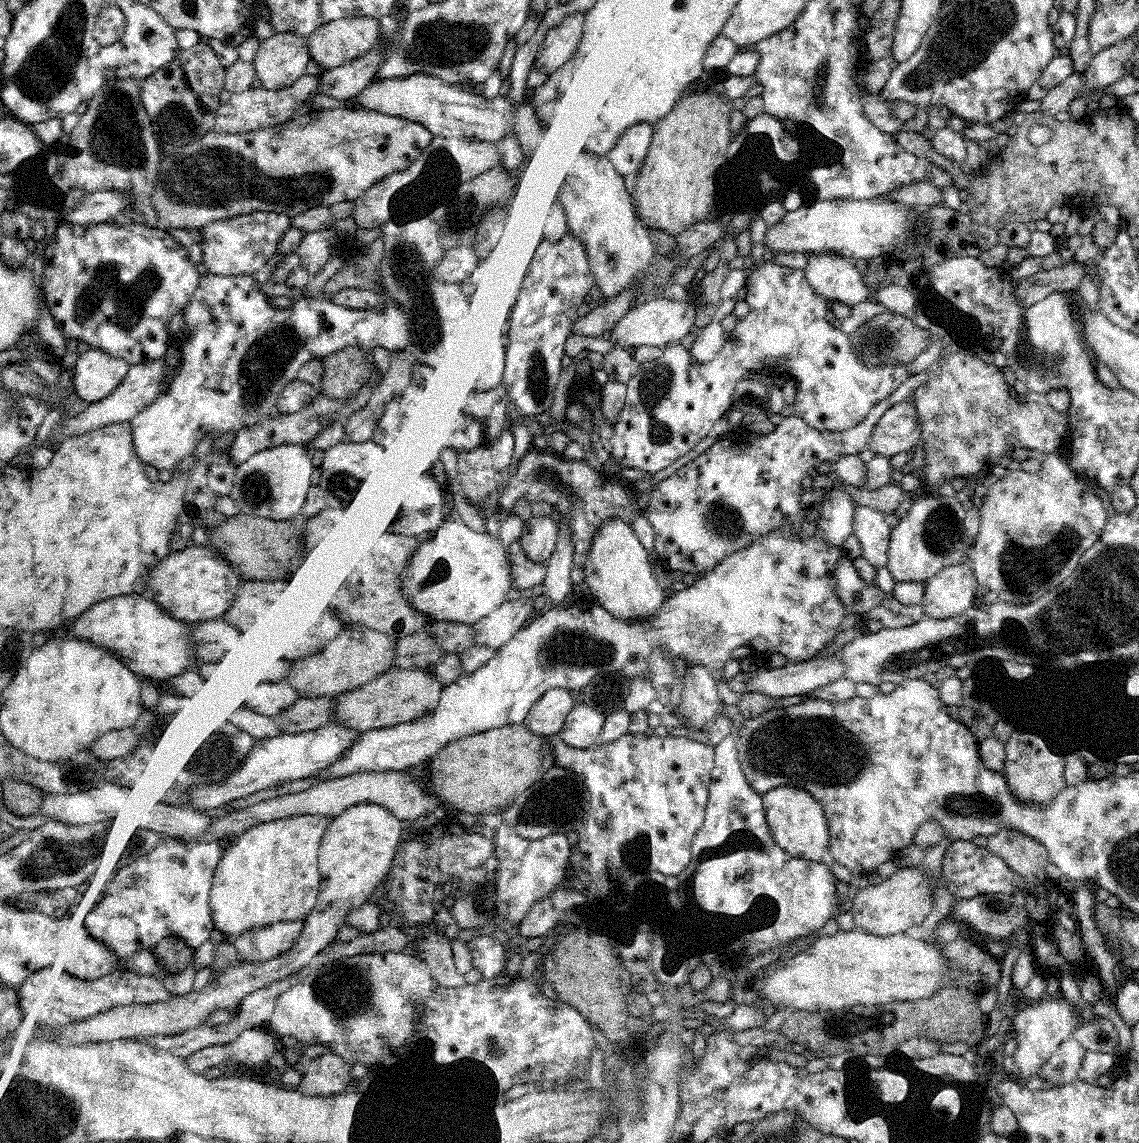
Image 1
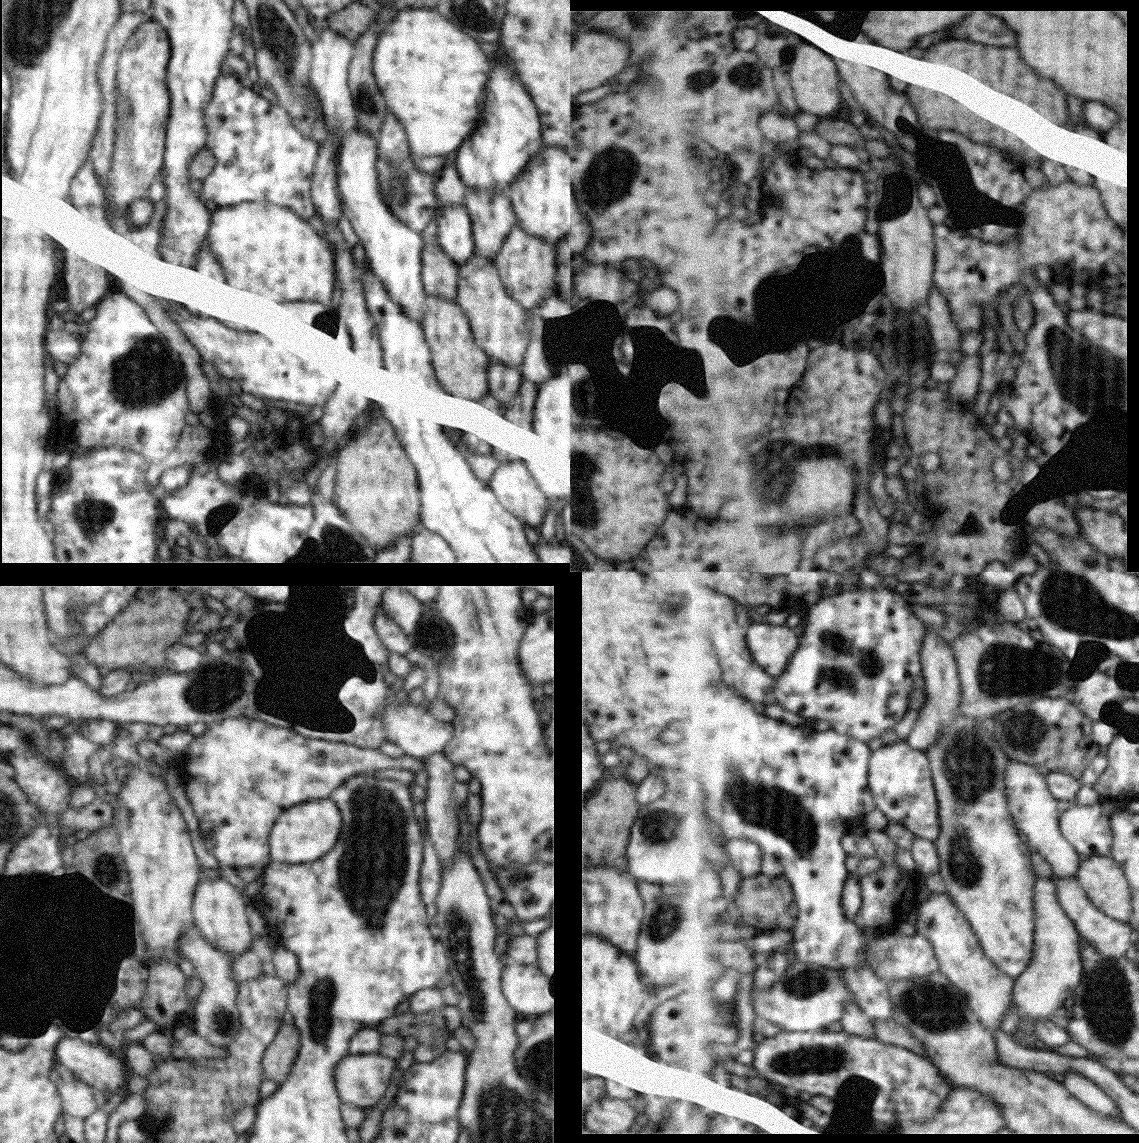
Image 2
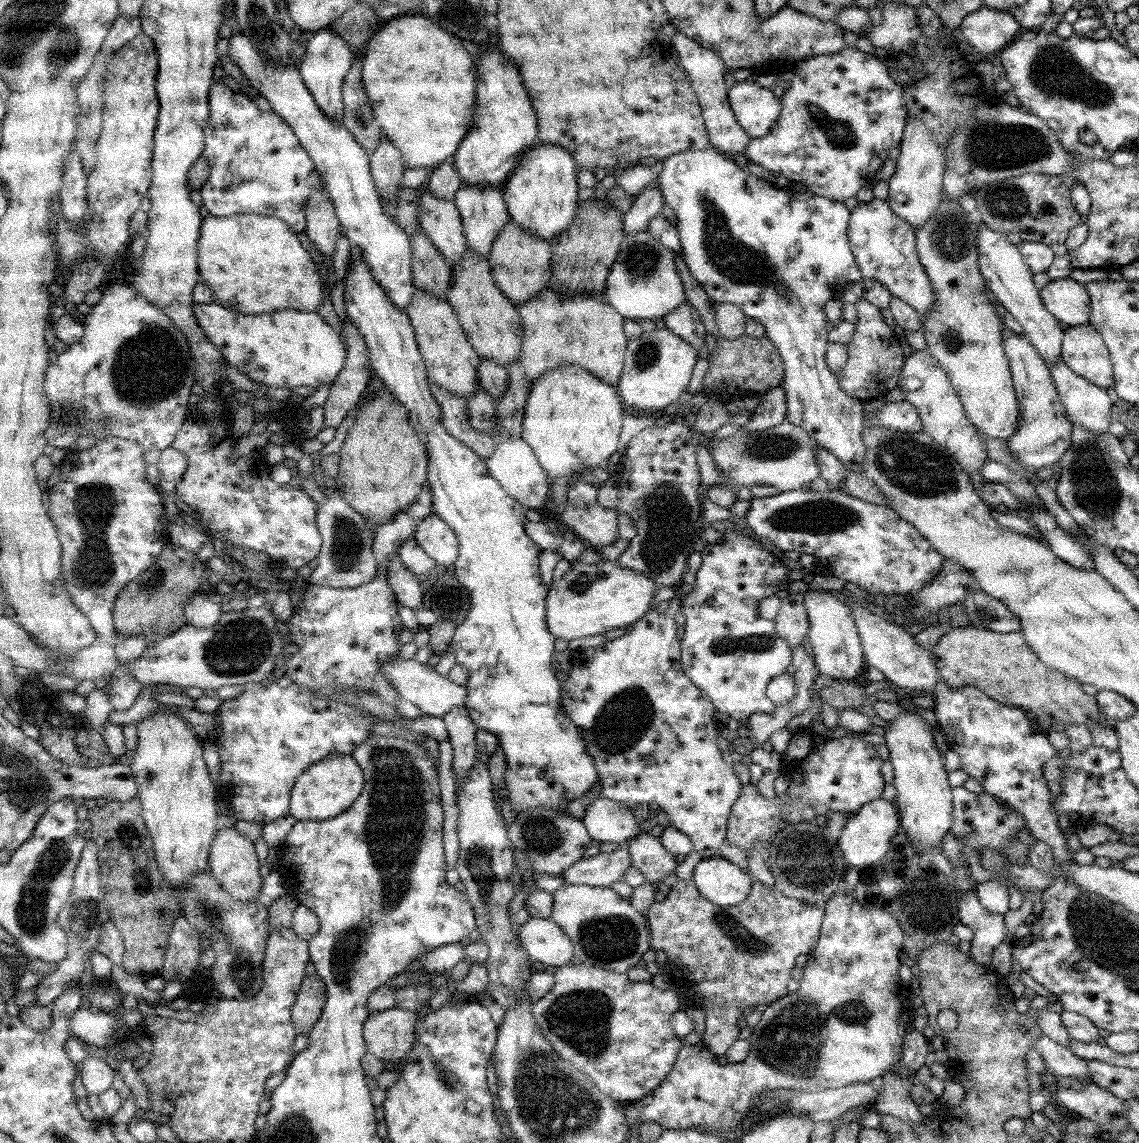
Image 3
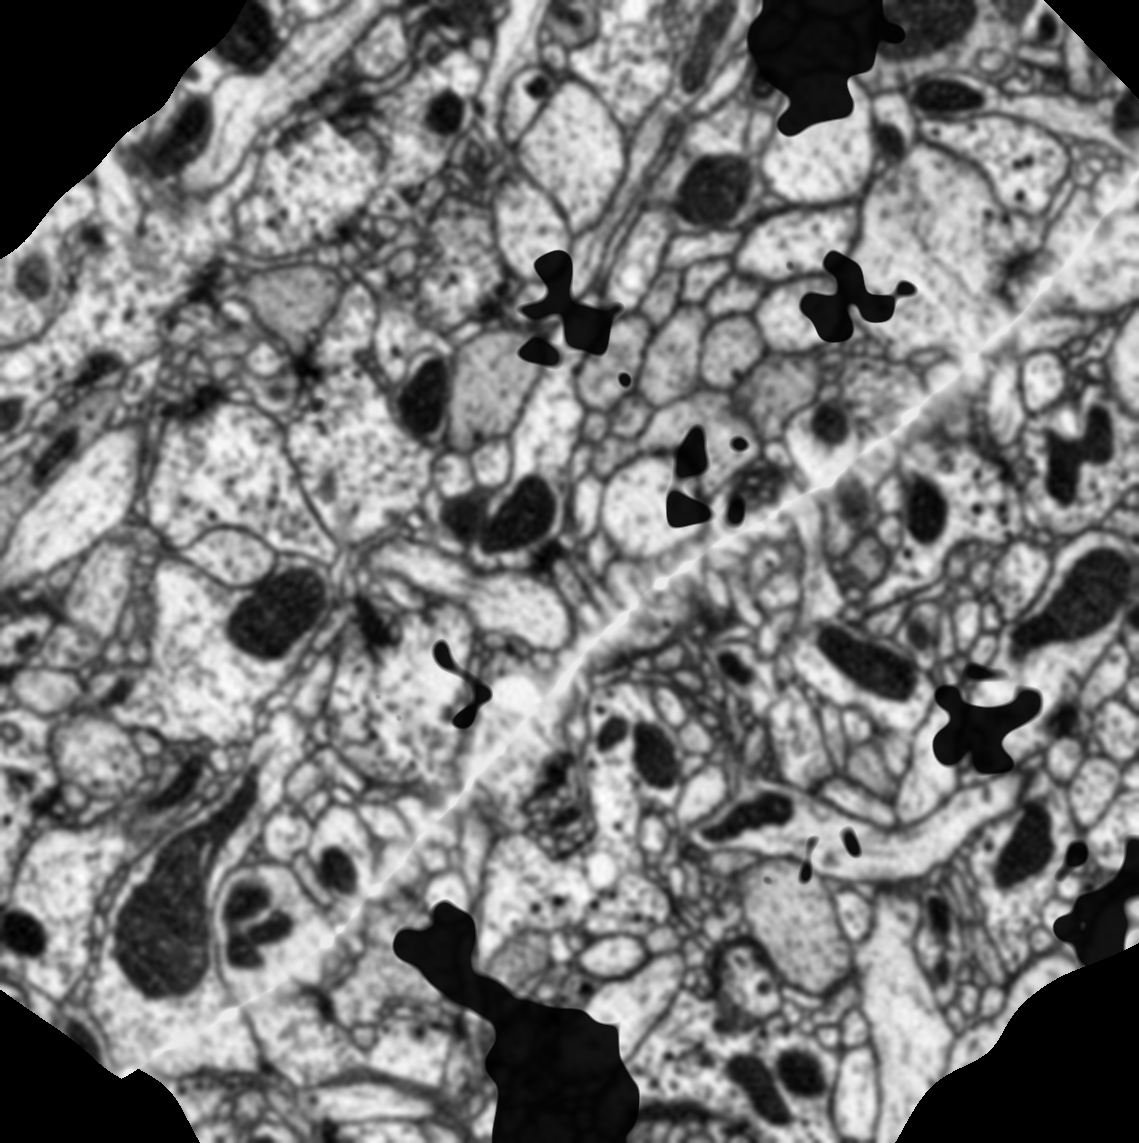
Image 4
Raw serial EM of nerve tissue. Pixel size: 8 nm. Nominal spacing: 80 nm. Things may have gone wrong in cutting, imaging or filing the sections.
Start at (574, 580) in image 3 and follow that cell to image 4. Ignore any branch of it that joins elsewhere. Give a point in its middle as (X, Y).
(514, 605)

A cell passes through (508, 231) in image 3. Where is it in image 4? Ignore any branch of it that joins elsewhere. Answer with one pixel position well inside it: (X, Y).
(732, 349)

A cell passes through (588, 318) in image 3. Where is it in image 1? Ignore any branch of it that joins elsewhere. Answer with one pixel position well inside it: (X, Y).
(370, 560)

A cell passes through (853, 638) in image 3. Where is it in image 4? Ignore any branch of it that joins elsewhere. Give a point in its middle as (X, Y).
(701, 794)

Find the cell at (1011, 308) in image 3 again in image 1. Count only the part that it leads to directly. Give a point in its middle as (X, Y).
(250, 110)

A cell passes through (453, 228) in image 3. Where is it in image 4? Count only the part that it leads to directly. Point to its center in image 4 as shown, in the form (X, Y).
(698, 282)

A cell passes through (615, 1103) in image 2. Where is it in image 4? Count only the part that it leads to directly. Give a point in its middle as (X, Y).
(627, 583)

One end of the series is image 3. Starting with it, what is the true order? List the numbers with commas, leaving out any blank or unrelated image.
3, 2, 1, 4

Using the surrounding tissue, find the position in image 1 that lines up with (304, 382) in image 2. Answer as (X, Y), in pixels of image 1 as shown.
(373, 838)

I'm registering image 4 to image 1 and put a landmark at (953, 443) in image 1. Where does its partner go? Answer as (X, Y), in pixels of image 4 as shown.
(401, 923)

